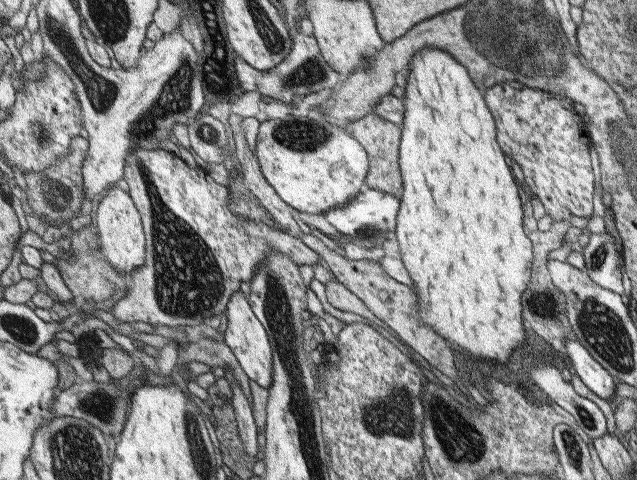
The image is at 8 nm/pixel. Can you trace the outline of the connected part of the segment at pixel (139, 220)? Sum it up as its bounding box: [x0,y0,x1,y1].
[98,186,148,274]

